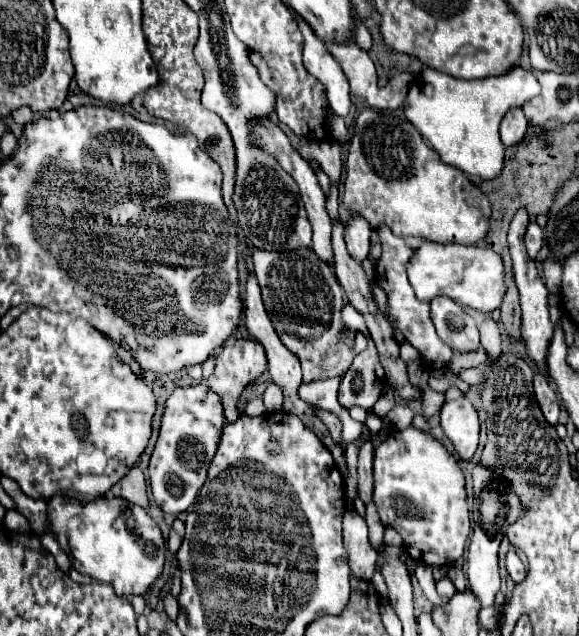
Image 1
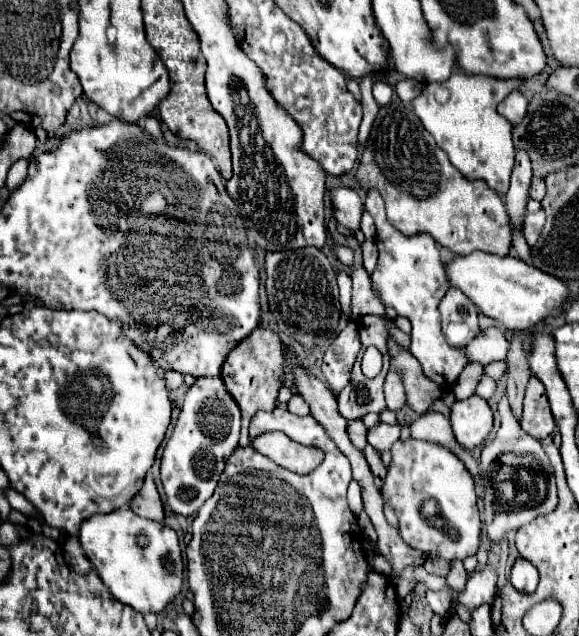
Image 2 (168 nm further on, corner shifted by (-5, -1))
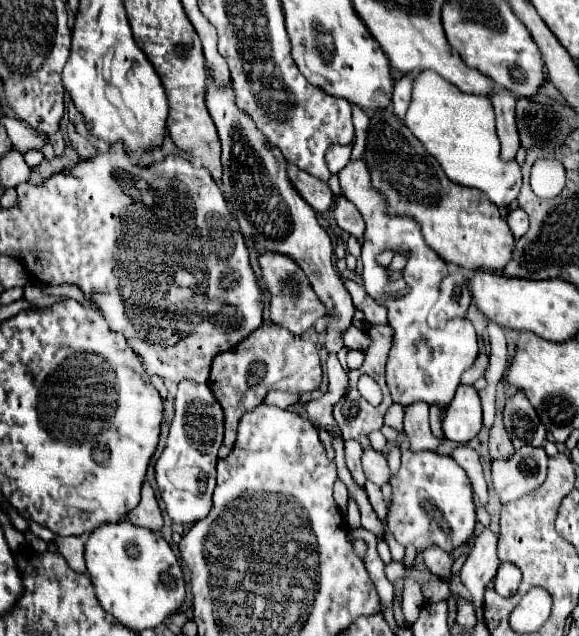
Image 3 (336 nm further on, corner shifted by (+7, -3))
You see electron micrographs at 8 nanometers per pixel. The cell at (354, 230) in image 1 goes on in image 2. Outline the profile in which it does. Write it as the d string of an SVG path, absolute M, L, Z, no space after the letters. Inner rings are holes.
M346 187L328 189L328 195L332 199L336 221L352 231L360 229L360 217L364 211L360 195L354 189L346 189Z

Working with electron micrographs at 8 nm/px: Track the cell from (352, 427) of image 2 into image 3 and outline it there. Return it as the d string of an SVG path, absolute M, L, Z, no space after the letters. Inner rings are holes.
M346 441L344 447L346 447L346 463L348 469L352 471L352 477L356 479L358 485L364 485L366 475L362 471L362 445L356 441Z

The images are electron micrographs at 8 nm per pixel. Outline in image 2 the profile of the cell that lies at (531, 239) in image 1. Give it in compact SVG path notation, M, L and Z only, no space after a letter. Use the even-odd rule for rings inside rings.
M542 209L538 213L526 213L526 219L524 219L524 237L526 237L530 247L538 241L542 227L544 227L544 211Z

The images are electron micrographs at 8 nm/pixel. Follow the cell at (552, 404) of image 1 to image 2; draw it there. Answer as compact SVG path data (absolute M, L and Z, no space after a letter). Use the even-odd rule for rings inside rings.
M530 377L528 389L526 389L526 399L524 399L524 415L520 419L522 429L534 437L534 439L544 439L552 435L556 429L554 417L550 413L548 397L544 385L538 381L538 377Z

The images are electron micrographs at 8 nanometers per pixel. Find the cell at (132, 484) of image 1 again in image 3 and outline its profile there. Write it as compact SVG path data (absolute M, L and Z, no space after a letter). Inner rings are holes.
M150 483L142 485L142 499L132 511L128 511L126 521L134 523L138 527L146 527L150 531L162 529L162 513L160 513L160 507L156 503L156 497L154 497Z

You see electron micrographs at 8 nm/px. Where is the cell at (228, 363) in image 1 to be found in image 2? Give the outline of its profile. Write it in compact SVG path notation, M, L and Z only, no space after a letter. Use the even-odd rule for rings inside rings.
M258 327L252 335L248 335L244 341L240 341L230 355L226 357L222 365L222 381L228 389L228 393L234 397L242 411L242 433L240 433L240 445L246 447L248 441L248 423L250 417L258 409L274 409L276 405L276 395L282 387L284 381L284 343L280 339L278 331L272 331L268 327Z

